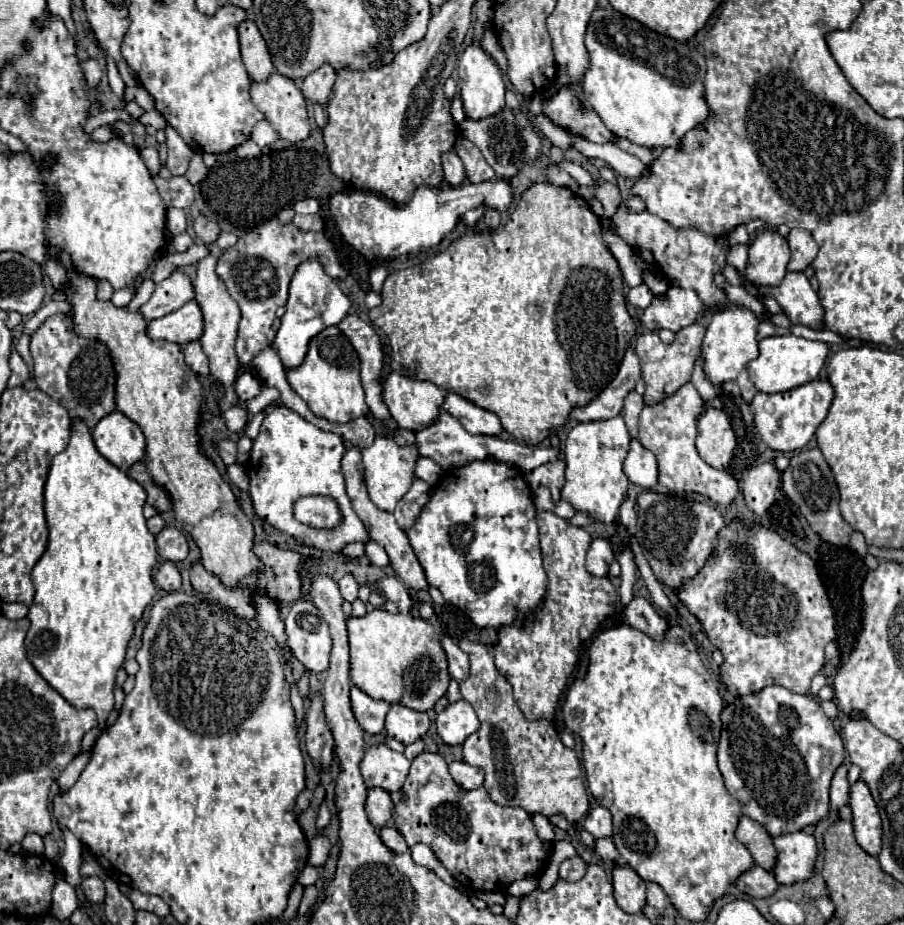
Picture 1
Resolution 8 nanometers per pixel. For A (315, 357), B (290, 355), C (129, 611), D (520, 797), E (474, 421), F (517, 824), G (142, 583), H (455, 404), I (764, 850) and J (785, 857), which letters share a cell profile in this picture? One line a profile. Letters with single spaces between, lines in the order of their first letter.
A
B
C G
D
E H
F
I
J

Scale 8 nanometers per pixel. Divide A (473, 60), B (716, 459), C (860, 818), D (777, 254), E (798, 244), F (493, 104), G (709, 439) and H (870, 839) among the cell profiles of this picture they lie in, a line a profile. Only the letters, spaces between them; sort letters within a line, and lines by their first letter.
A F
B G
C H
D
E

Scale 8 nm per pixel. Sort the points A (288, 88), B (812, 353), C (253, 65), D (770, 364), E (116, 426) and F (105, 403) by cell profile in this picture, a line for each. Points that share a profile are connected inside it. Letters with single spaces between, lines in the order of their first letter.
A
B D
C
E
F

